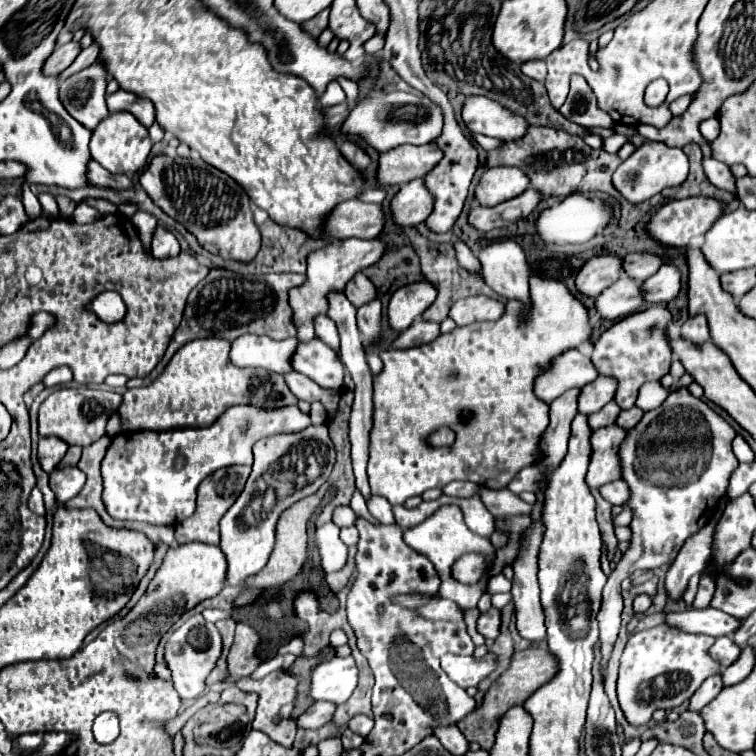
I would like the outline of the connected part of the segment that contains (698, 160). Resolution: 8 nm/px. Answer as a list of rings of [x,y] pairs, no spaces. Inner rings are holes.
[[[688,144],[684,146],[686,156],[690,158],[690,174],[688,180],[684,182],[684,186],[672,188],[674,190],[674,198],[688,198],[688,196],[712,196],[712,198],[720,198],[724,202],[732,202],[734,196],[730,192],[718,190],[716,186],[712,186],[702,170],[702,150],[696,144]]]

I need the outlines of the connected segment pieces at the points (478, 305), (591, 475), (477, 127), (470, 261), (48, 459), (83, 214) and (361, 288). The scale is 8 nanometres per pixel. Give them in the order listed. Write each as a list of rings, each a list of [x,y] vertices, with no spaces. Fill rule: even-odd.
[[[472,296],[456,302],[450,310],[450,318],[458,326],[468,326],[482,320],[498,320],[504,314],[504,304],[488,296]]]
[[[610,424],[604,428],[594,430],[592,434],[592,458],[590,458],[590,468],[586,482],[590,488],[600,488],[608,482],[614,482],[622,478],[620,470],[620,444],[626,438],[628,432],[624,428]]]
[[[484,96],[468,98],[462,110],[462,118],[474,134],[484,134],[500,140],[524,138],[528,132],[528,122],[524,122],[520,114],[512,114],[508,108],[498,106]]]
[[[456,242],[456,256],[458,256],[458,262],[466,270],[470,270],[470,272],[478,272],[480,270],[480,260],[470,252],[470,248],[464,242]]]
[[[48,436],[48,438],[40,438],[38,442],[38,460],[40,460],[40,466],[44,472],[52,472],[60,460],[64,458],[68,450],[68,444],[56,436]]]
[[[82,202],[77,205],[71,216],[71,220],[77,224],[89,224],[99,217],[101,217],[101,214],[97,209],[91,207],[86,202]]]
[[[362,272],[356,274],[356,276],[346,284],[344,294],[348,296],[348,300],[350,300],[356,308],[360,308],[360,306],[364,306],[364,304],[368,304],[368,302],[372,302],[372,300],[378,298],[376,286],[374,286]]]

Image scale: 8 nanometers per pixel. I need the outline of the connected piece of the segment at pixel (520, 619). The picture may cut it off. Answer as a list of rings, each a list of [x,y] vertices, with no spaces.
[[[538,496],[540,500],[534,504],[532,510],[532,518],[534,518],[534,526],[532,532],[526,534],[526,546],[520,548],[520,558],[514,562],[514,580],[512,580],[512,596],[514,596],[514,606],[516,606],[516,626],[520,636],[532,640],[532,642],[540,642],[546,638],[546,626],[544,626],[544,612],[540,606],[540,590],[538,590],[538,580],[536,580],[536,556],[538,556],[538,546],[542,540],[542,522],[540,522],[540,514],[542,514],[542,496]]]

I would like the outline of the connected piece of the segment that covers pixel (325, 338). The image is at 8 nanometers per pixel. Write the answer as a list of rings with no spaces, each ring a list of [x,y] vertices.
[[[322,314],[320,318],[316,318],[314,328],[316,328],[316,336],[318,336],[322,342],[326,342],[326,344],[332,346],[334,350],[338,350],[338,330],[336,330],[336,324],[334,324],[326,314]]]

